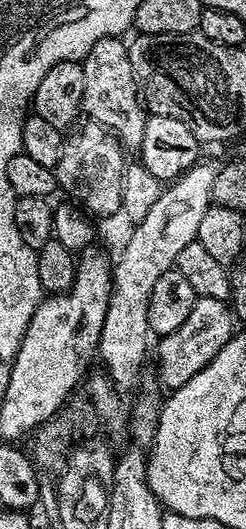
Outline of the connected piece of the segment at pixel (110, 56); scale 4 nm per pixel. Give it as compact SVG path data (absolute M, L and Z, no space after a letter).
M106 36L96 42L89 54L83 57L85 70L85 94L82 111L92 121L101 124L119 140L124 149L138 150L145 134L148 113L141 103L139 86L135 83L133 66L129 62L127 44L118 36Z

